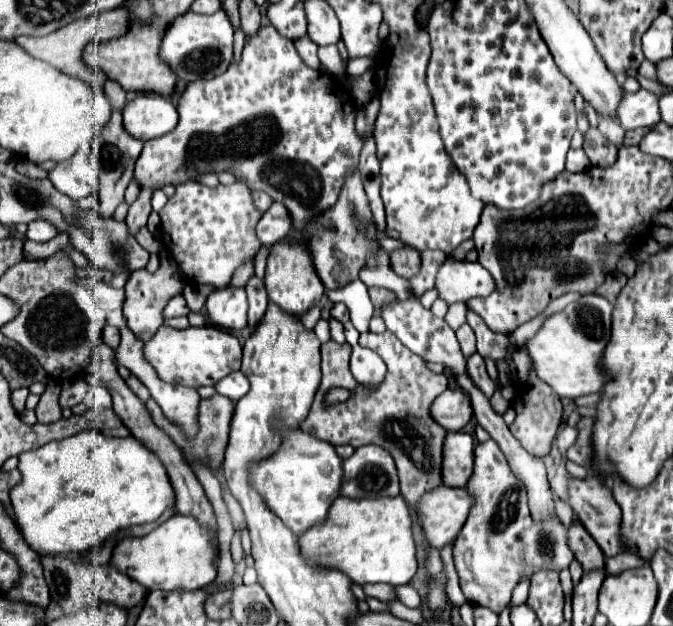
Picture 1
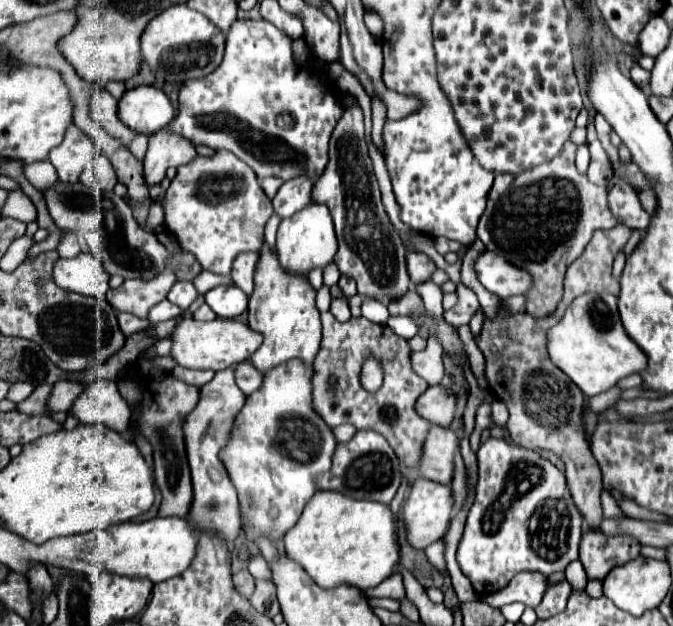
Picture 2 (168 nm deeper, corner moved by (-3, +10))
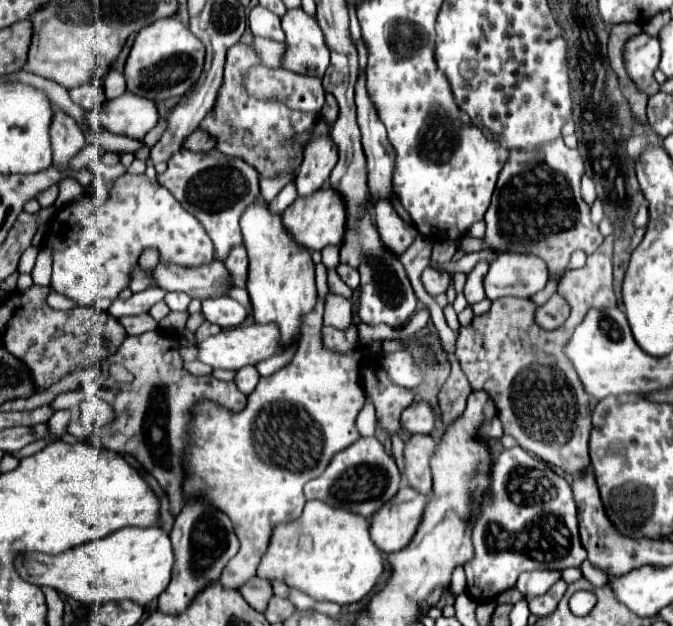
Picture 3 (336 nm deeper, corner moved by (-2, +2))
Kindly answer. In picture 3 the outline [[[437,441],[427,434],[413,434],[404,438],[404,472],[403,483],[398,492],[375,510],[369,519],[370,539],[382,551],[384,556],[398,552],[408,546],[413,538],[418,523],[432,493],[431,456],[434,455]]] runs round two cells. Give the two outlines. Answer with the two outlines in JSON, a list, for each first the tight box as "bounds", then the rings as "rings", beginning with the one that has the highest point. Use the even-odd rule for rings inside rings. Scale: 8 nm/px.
[{"bounds":[403,434,437,494],"rings":[[[413,434],[404,438],[403,483],[419,494],[432,493],[430,460],[436,446],[437,441],[427,434]]]},{"bounds":[369,483,429,556],"rings":[[[402,483],[398,492],[384,502],[382,506],[375,510],[373,516],[369,519],[370,539],[382,551],[384,556],[391,552],[398,552],[405,546],[408,546],[411,538],[413,538],[418,523],[422,520],[422,511],[424,511],[428,503],[429,495],[419,494],[414,489],[410,489]]]}]

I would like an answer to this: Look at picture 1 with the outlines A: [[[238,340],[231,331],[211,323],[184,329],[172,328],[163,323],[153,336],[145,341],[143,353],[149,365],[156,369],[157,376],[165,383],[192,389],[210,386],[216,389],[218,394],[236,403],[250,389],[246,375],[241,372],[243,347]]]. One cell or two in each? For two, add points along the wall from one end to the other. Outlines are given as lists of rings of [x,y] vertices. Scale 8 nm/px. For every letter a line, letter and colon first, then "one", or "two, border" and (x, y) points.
A: two, border (240, 371), (234, 370), (228, 373), (212, 386)

